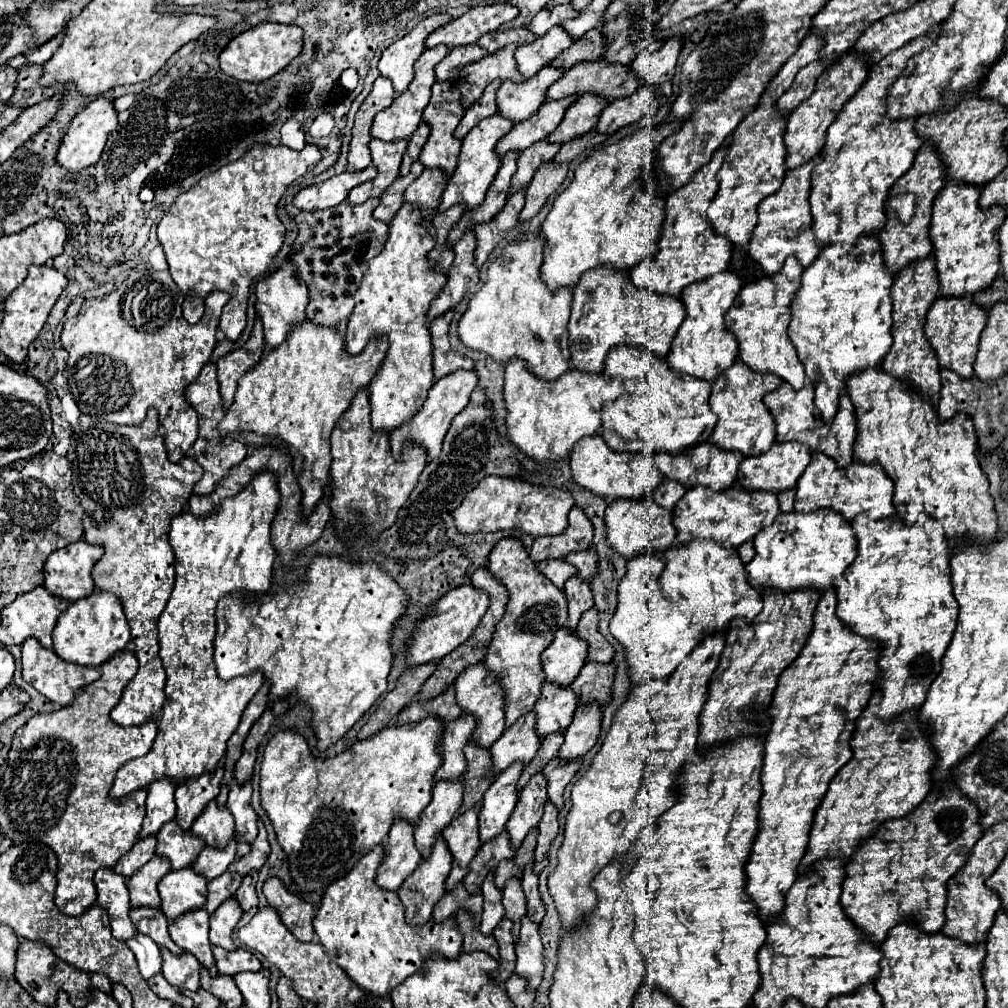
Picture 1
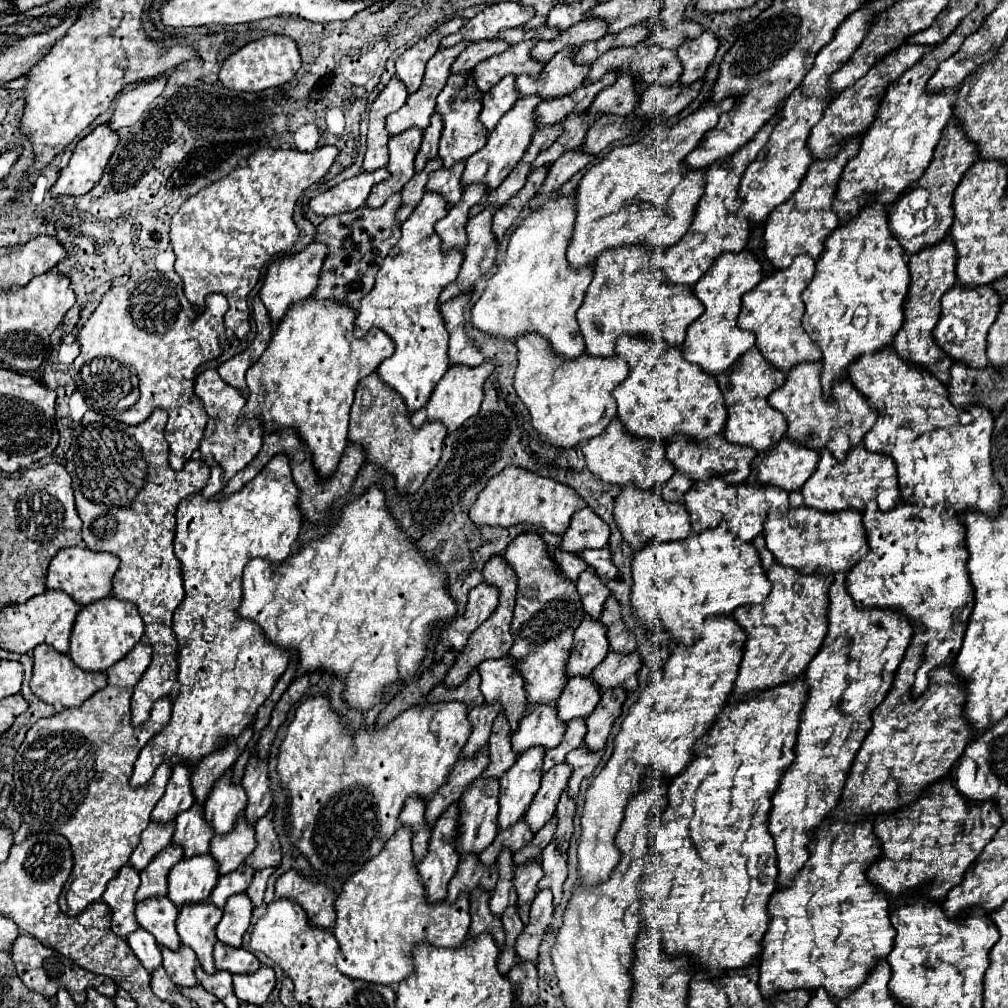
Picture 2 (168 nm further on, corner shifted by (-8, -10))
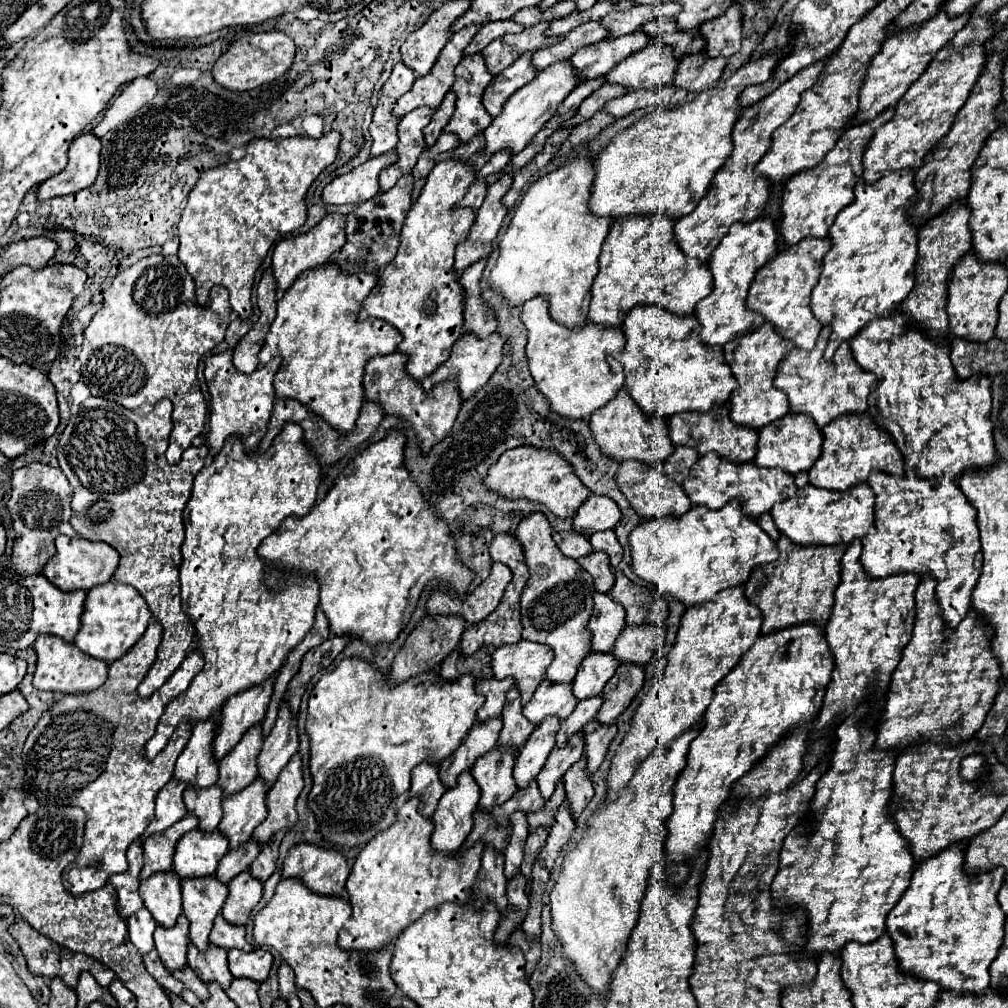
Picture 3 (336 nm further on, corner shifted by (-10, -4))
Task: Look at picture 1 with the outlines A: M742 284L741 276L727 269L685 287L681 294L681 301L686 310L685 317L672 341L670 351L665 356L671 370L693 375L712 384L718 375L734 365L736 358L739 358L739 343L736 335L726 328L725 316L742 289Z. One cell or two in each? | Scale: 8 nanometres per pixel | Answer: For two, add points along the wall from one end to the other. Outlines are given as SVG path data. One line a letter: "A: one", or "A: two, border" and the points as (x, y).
A: one

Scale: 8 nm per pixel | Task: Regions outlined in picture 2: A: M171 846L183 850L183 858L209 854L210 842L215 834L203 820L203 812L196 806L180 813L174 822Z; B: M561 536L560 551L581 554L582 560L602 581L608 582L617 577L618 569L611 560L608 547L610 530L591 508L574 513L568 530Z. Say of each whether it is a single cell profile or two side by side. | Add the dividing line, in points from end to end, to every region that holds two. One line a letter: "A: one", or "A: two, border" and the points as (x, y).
A: one
B: two, border (607, 546), (585, 548), (580, 553)

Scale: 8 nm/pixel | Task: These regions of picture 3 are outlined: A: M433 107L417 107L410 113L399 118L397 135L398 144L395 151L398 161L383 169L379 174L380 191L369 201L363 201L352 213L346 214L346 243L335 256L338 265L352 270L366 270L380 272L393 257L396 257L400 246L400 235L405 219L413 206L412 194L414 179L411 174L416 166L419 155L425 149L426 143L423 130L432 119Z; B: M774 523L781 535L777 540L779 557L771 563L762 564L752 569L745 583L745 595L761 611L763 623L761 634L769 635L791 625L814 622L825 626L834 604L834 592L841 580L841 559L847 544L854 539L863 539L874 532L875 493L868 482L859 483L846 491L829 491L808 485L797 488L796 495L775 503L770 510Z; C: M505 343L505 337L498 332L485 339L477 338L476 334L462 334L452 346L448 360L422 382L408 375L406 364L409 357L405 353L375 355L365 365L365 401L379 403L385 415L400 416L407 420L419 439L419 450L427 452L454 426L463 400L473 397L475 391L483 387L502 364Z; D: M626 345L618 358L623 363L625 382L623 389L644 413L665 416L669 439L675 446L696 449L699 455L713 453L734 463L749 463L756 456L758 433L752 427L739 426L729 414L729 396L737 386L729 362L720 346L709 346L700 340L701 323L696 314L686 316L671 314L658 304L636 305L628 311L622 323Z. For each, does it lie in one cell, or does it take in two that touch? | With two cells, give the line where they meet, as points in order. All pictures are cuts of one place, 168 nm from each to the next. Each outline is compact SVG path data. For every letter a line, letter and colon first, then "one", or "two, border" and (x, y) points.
A: two, border (410, 174), (404, 174), (390, 188), (380, 190)
B: two, border (781, 535), (784, 534), (801, 545), (846, 544)
C: two, border (422, 382), (422, 387), (427, 391), (438, 382), (453, 381), (463, 399)
D: two, border (727, 403), (707, 411), (674, 413), (666, 419)

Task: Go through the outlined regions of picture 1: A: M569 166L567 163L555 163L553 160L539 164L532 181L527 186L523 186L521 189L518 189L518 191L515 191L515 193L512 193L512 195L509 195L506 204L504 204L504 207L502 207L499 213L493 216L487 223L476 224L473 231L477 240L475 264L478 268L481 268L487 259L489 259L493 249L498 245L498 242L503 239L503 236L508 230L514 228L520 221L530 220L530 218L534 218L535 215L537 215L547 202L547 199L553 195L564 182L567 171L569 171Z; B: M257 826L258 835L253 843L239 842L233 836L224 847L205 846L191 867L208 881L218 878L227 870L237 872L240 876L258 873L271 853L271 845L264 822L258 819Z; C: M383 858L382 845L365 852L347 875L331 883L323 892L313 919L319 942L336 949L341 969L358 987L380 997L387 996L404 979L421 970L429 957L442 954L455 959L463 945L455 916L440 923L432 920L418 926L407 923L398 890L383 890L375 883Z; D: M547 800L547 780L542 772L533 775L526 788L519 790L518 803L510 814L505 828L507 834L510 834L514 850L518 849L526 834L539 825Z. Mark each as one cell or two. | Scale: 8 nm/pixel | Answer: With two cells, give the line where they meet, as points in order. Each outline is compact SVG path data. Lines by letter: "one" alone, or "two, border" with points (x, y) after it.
A: two, border (527, 186), (524, 193), (524, 204), (518, 215), (520, 220)
B: two, border (251, 844), (249, 850), (235, 859), (227, 867), (228, 869)
C: one
D: one

